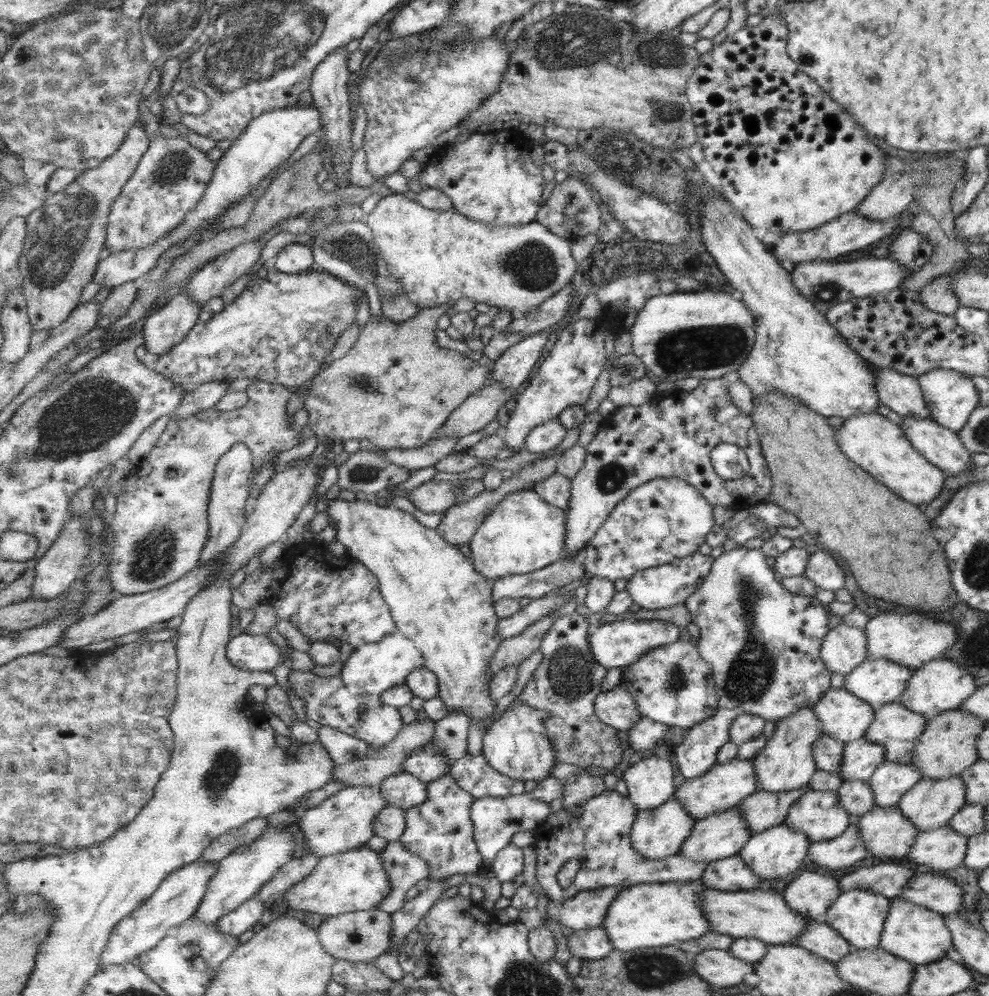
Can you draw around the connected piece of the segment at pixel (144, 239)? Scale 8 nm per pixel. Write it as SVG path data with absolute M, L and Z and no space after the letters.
M157 131L135 174L115 200L108 222L107 249L111 253L137 251L169 236L185 222L185 216L199 206L215 176L215 170L217 161L211 160L207 152L194 146L189 136L167 138Z

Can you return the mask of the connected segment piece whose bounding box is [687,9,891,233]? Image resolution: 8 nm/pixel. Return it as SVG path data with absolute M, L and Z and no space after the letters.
M773 10L757 24L757 26L731 34L711 51L701 54L700 64L696 67L691 81L687 84L687 96L691 101L691 121L694 122L697 142L703 147L703 158L707 161L719 177L717 189L723 194L725 201L731 206L735 214L747 221L751 228L766 228L775 233L789 233L815 229L825 221L833 220L840 214L853 211L854 207L869 194L869 190L882 179L885 172L885 162L891 158L889 152L879 150L879 146L872 142L873 138L855 121L855 117L843 109L841 103L831 99L827 91L821 90L807 74L798 70L795 62L789 59L786 53L787 45L786 21L780 16L780 10Z

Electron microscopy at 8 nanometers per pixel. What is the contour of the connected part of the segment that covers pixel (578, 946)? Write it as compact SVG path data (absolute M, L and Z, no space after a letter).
M603 926L573 931L566 939L569 952L579 957L581 961L600 960L609 957L615 950L615 945Z

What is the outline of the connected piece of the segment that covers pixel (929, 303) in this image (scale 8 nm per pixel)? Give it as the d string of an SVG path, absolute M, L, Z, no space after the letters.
M947 273L942 276L937 276L933 278L928 284L921 287L919 290L919 299L921 299L921 303L927 307L927 309L941 313L943 315L953 315L955 310L959 308L959 299L957 299L957 295L953 293L952 287L952 278L953 274L959 273Z

